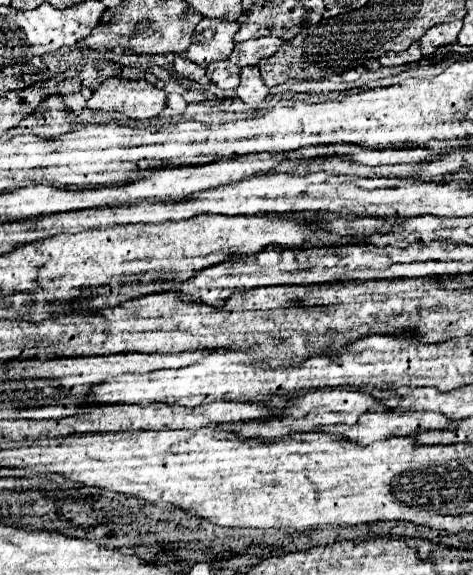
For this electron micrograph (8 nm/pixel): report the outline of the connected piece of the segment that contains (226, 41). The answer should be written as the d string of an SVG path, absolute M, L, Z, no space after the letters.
M204 17L194 29L186 57L198 65L226 59L234 49L232 37L236 31L238 23Z

